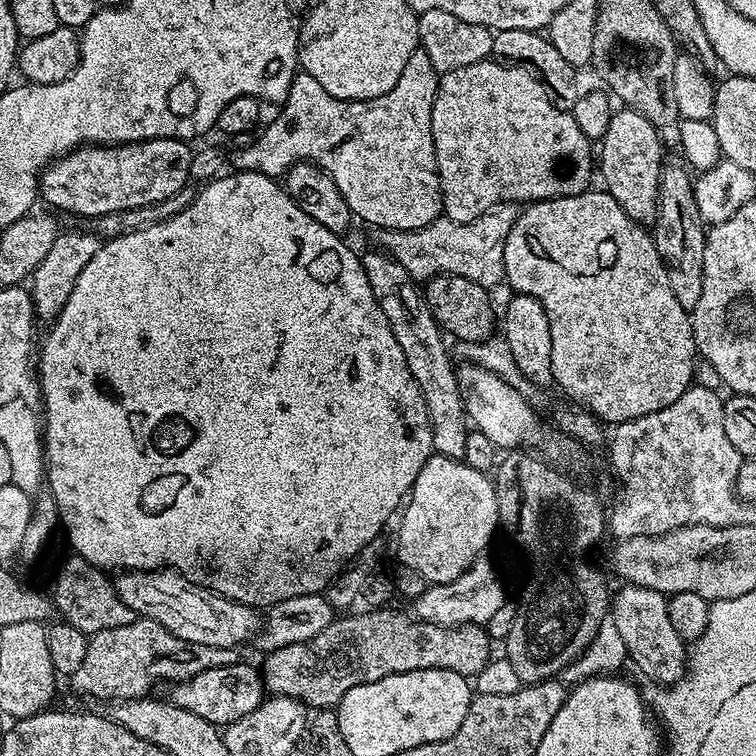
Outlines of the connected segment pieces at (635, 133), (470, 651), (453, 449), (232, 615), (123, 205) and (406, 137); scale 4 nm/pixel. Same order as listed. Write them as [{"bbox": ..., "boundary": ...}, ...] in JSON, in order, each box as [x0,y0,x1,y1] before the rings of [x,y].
[{"bbox":[598,108,662,226],"boundary":[[[624,108],[613,115],[603,140],[598,144],[599,179],[600,176],[604,179],[603,187],[637,224],[648,226],[656,218],[662,167],[660,152],[660,136],[654,126],[650,126],[650,122],[632,108]]]},{"bbox":[262,608,493,710],"boundary":[[[384,608],[381,612],[360,612],[357,616],[344,614],[333,619],[322,634],[310,638],[306,642],[298,642],[290,646],[282,646],[278,650],[267,653],[263,657],[262,675],[265,689],[273,697],[289,696],[298,699],[312,710],[328,710],[339,704],[346,690],[354,690],[354,686],[362,686],[366,682],[378,682],[378,678],[386,678],[390,674],[406,674],[410,670],[454,670],[454,674],[462,674],[475,678],[488,664],[493,655],[490,637],[481,625],[460,624],[456,628],[443,628],[438,624],[428,624],[425,620],[416,619],[415,615],[404,612],[391,612]]]},{"bbox":[360,251,470,460],"boundary":[[[371,251],[360,256],[360,265],[366,274],[366,282],[370,282],[370,290],[374,290],[378,306],[382,306],[382,314],[386,314],[386,322],[390,322],[390,330],[394,330],[394,338],[398,338],[398,346],[402,346],[402,354],[406,354],[406,366],[410,366],[418,390],[422,390],[432,427],[432,447],[437,453],[460,460],[466,450],[470,421],[460,393],[461,377],[456,376],[452,356],[444,345],[445,333],[425,306],[421,289],[409,272],[398,266],[387,252]]]},{"bbox":[114,570,262,649],"boundary":[[[124,570],[120,576],[114,580],[116,596],[130,610],[134,610],[137,617],[153,620],[158,626],[165,628],[170,634],[182,638],[186,642],[194,642],[198,646],[210,646],[211,648],[231,648],[235,649],[236,644],[240,644],[244,639],[255,637],[261,627],[262,620],[258,615],[257,609],[251,608],[249,604],[239,604],[233,600],[227,600],[225,596],[219,596],[217,592],[211,592],[201,584],[190,582],[179,572],[171,570],[145,570],[134,572]]]},{"bbox":[38,140,193,218],"boundary":[[[142,140],[139,144],[81,146],[52,161],[38,177],[38,196],[48,204],[57,204],[64,212],[95,218],[116,211],[152,208],[163,205],[172,196],[189,187],[193,149],[182,140]]]},{"bbox":[229,51,441,230],"boundary":[[[424,51],[410,54],[402,78],[386,94],[369,100],[339,100],[326,90],[315,78],[303,70],[297,71],[290,82],[288,97],[279,105],[276,117],[263,125],[262,133],[250,146],[229,153],[229,165],[235,171],[256,172],[273,178],[285,175],[289,168],[300,161],[312,161],[333,179],[341,191],[346,206],[357,221],[373,224],[373,229],[414,230],[441,219],[440,176],[436,173],[436,155],[430,118],[440,76]]]}]

